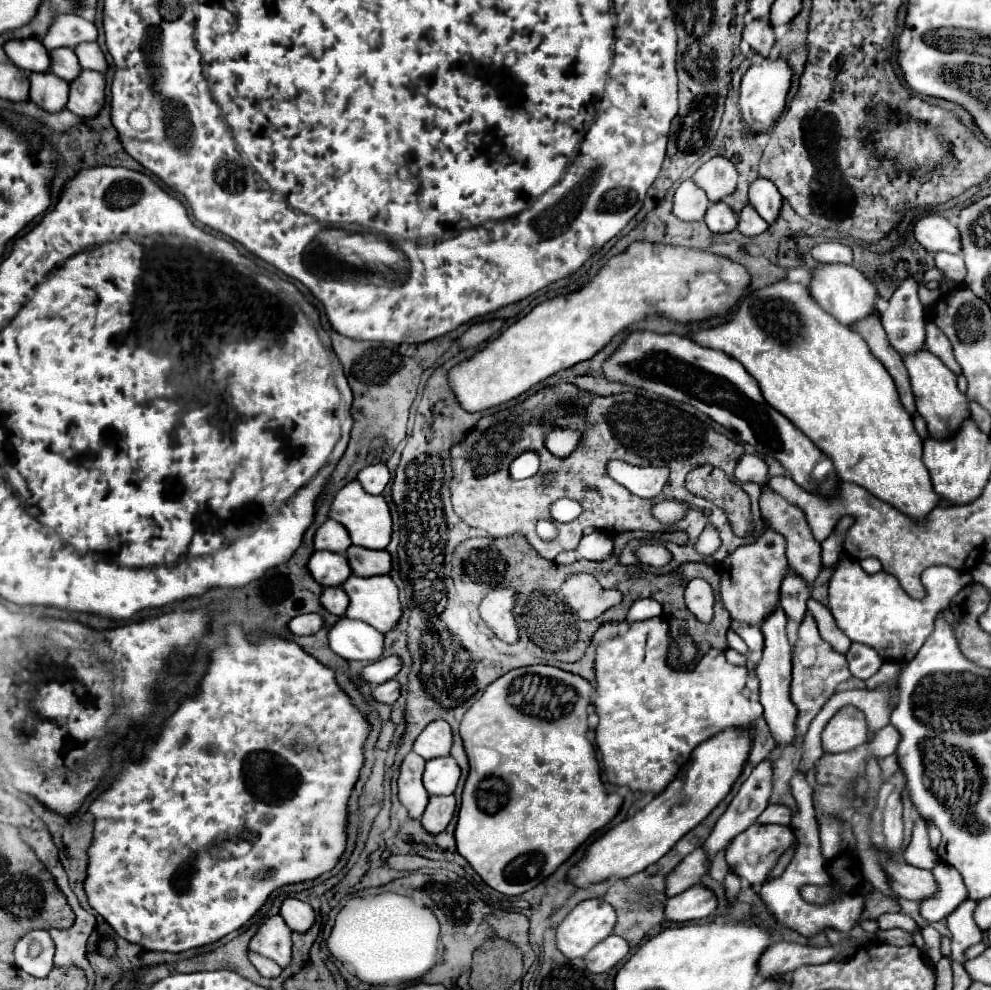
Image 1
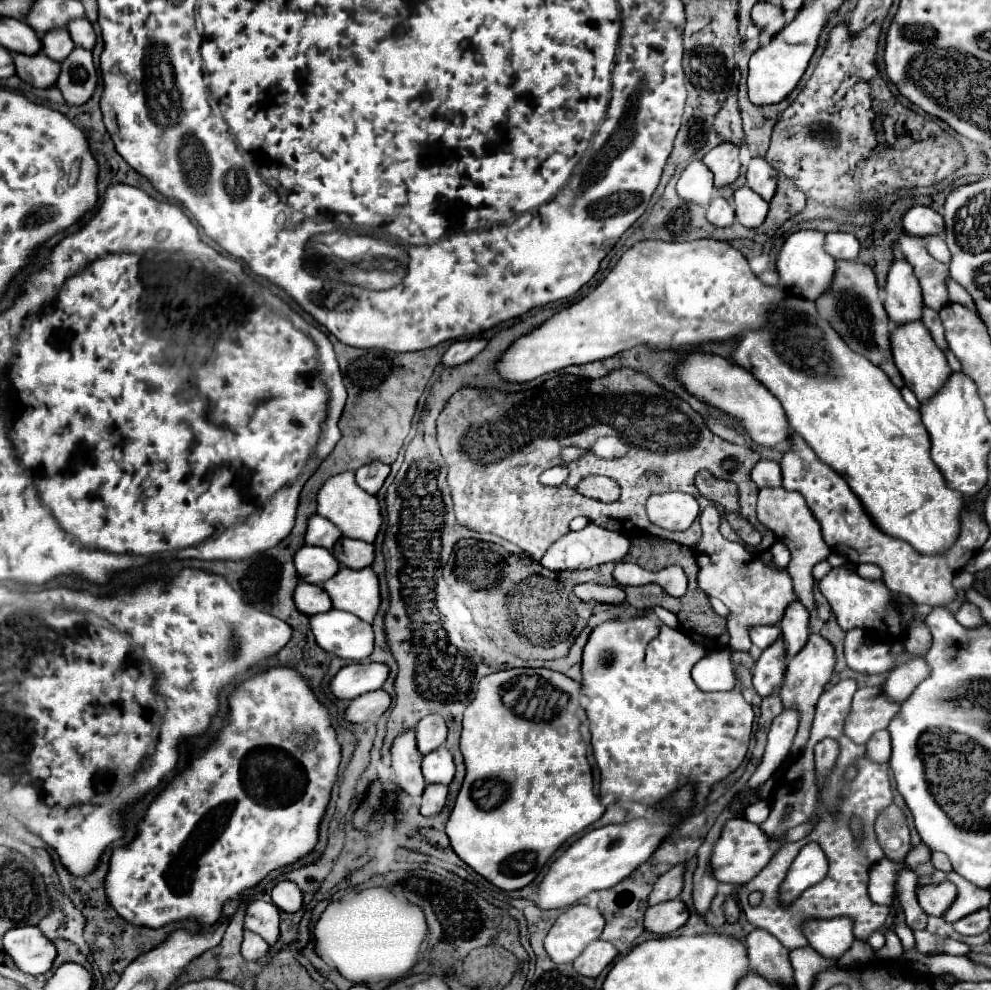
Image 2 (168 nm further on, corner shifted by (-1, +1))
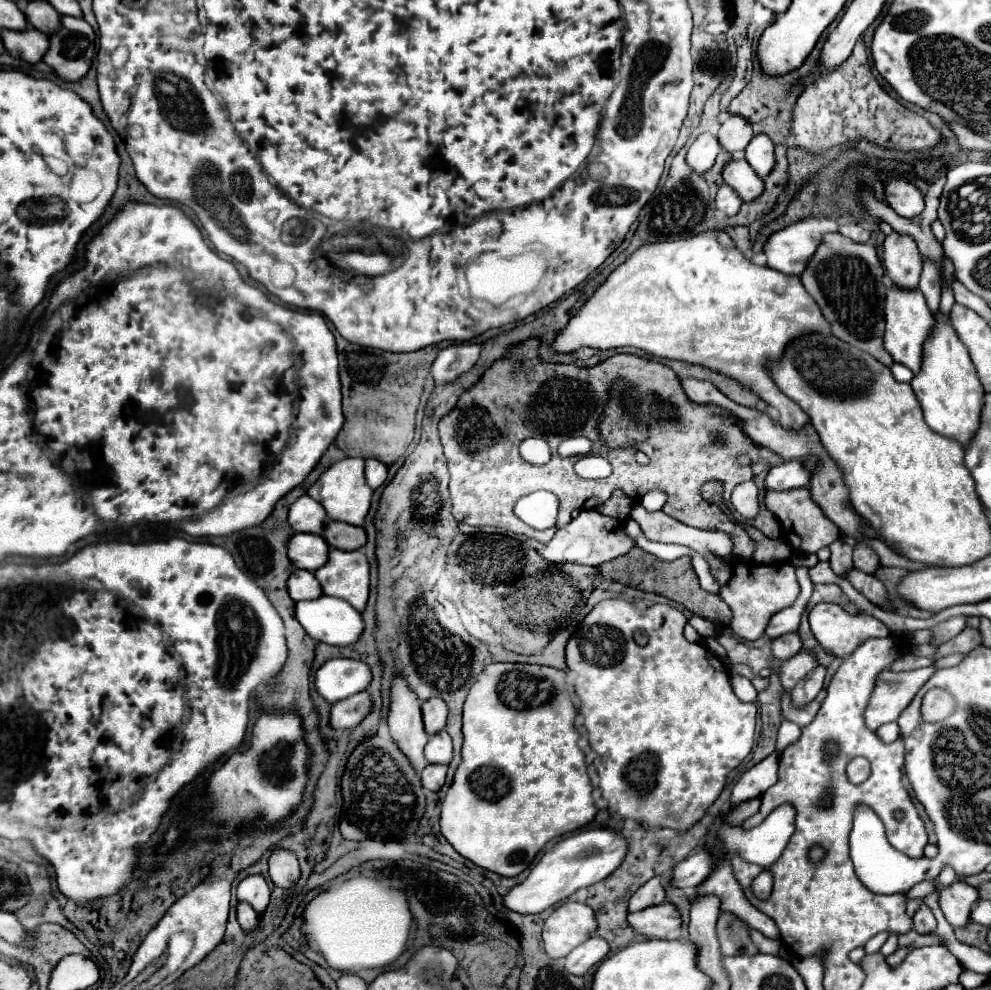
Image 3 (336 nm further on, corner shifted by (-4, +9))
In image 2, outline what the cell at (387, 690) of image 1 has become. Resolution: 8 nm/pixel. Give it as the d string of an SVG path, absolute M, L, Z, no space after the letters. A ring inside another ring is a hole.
M377 689L377 691L371 691L371 693L365 693L357 699L353 699L347 709L345 709L345 721L349 723L359 723L359 725L365 725L369 721L375 721L379 719L387 707L391 705L391 697L383 691L383 689Z

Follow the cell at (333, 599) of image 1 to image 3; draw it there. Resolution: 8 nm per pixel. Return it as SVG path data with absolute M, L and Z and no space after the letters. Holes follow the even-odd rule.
M296 569L288 579L288 593L296 603L298 601L312 601L312 599L322 597L322 587L320 587L318 579L314 577L314 573Z

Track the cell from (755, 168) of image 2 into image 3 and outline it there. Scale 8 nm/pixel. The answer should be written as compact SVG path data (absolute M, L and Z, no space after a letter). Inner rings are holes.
M754 135L752 141L748 143L744 155L760 179L768 177L776 165L774 143L766 135Z

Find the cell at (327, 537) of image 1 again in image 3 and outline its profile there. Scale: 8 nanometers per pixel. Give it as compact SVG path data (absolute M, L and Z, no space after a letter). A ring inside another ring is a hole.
M304 495L300 497L292 507L288 515L288 523L296 533L314 533L322 535L326 527L328 515L320 503L316 503L312 497Z

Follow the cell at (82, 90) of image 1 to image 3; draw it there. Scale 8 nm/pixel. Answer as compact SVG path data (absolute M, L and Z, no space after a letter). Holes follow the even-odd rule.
M62 17L62 29L50 37L50 49L44 57L44 61L66 81L80 81L86 77L92 57L96 51L96 35L94 29L84 21L84 19L72 19L72 17Z

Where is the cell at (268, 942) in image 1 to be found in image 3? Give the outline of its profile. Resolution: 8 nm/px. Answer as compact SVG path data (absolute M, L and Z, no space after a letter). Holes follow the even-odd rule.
M260 875L246 877L238 885L238 901L244 901L244 903L252 905L252 909L258 915L262 915L266 911L266 907L268 907L268 901L270 901L270 887L268 887L268 883Z

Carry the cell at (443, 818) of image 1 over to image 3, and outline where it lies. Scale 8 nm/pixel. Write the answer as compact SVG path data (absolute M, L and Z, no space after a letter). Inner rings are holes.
M426 765L426 769L422 771L422 785L428 789L428 791L440 791L440 787L444 785L444 779L446 779L446 771L448 767L444 765Z

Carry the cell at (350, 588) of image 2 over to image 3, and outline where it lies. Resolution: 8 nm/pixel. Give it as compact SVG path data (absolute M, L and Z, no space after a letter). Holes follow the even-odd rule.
M330 551L330 563L320 567L314 575L320 581L324 595L348 601L356 611L366 609L368 601L368 559L364 551Z

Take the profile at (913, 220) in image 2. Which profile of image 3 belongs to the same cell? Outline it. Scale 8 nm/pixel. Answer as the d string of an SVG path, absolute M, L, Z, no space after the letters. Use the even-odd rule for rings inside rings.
M892 179L886 183L886 201L900 217L918 217L924 211L922 193L904 179Z

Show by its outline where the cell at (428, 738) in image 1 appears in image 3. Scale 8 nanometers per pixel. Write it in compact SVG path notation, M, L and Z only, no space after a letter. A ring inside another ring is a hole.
M428 699L422 703L422 717L424 717L424 729L428 735L436 735L446 727L448 709L442 699Z

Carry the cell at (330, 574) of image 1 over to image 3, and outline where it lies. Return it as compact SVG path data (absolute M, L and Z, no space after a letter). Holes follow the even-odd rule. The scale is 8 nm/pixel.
M296 533L288 543L288 557L298 569L316 571L318 567L324 567L324 563L328 563L328 553L330 547L320 535Z

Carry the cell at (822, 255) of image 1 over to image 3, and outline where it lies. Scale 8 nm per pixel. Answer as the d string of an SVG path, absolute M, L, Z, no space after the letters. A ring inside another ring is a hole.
M842 223L840 229L838 229L838 233L842 233L844 237L850 237L856 243L868 243L868 239L870 239L870 231L864 229L858 223Z

